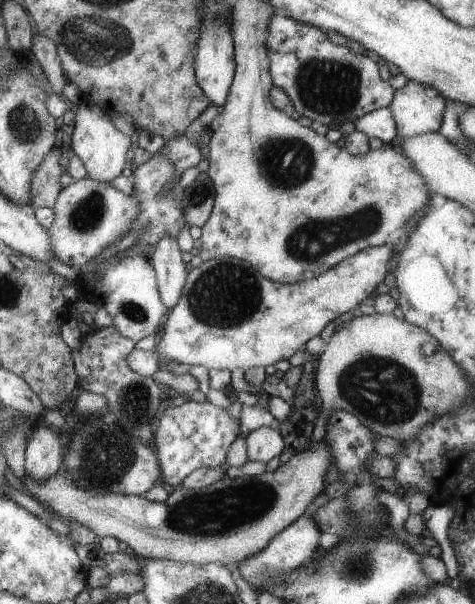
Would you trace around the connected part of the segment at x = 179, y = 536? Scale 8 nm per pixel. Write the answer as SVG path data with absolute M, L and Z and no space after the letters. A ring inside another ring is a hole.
M321 440L305 451L296 453L285 463L279 464L277 469L263 472L256 476L242 476L223 479L211 484L209 487L190 490L179 486L169 497L162 502L152 502L143 496L134 496L119 492L93 493L76 486L70 475L61 470L55 472L50 478L36 480L27 477L22 481L25 491L41 504L51 507L65 520L77 521L85 527L92 529L102 539L105 536L124 541L129 545L130 552L140 559L155 558L158 560L173 560L189 562L191 564L210 564L217 562L224 566L236 568L244 559L263 551L264 547L283 528L291 525L301 515L307 513L311 502L326 489L325 475L334 463L334 455L330 445Z

